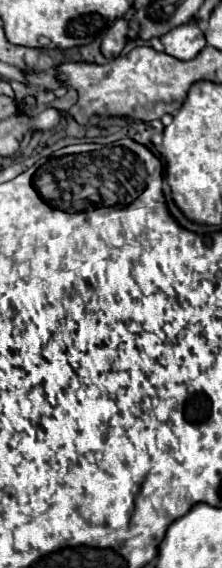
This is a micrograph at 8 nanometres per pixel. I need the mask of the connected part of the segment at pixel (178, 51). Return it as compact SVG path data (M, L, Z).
M186 23L182 27L176 27L172 31L168 31L166 35L160 37L164 51L176 59L188 61L194 59L204 47L206 47L206 39L204 33L198 25L194 23Z

